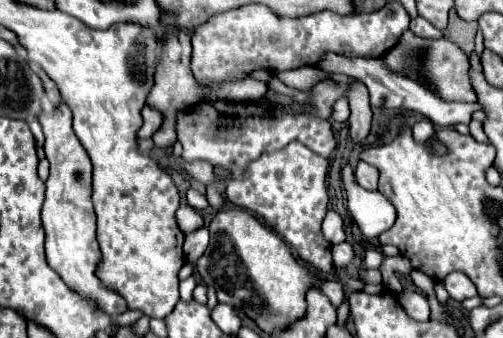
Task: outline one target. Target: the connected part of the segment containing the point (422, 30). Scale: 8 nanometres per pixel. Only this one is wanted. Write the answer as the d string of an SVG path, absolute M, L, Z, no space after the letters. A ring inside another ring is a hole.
M417 16L417 18L411 18L411 26L409 30L419 36L419 38L443 38L443 32L437 30L435 26L431 26L425 18Z

